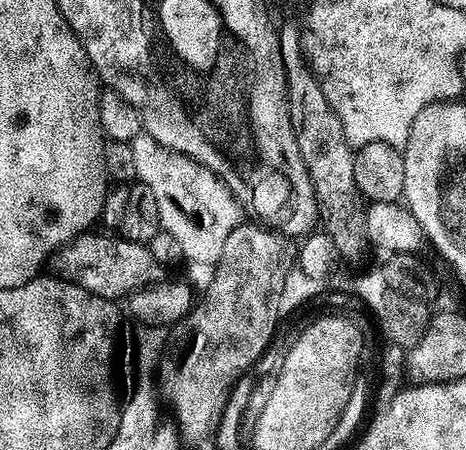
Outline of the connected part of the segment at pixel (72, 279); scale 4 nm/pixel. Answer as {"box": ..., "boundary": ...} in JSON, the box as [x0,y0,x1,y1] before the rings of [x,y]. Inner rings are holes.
{"box":[51,232,162,299],"boundary":[[[82,232],[76,237],[71,237],[65,245],[55,246],[51,250],[51,272],[59,280],[69,281],[71,285],[82,287],[99,297],[116,299],[123,289],[131,290],[135,281],[140,281],[143,277],[161,276],[159,273],[162,273],[162,267],[154,259],[154,255],[150,255],[147,244],[129,241],[121,235],[96,232]]]}

